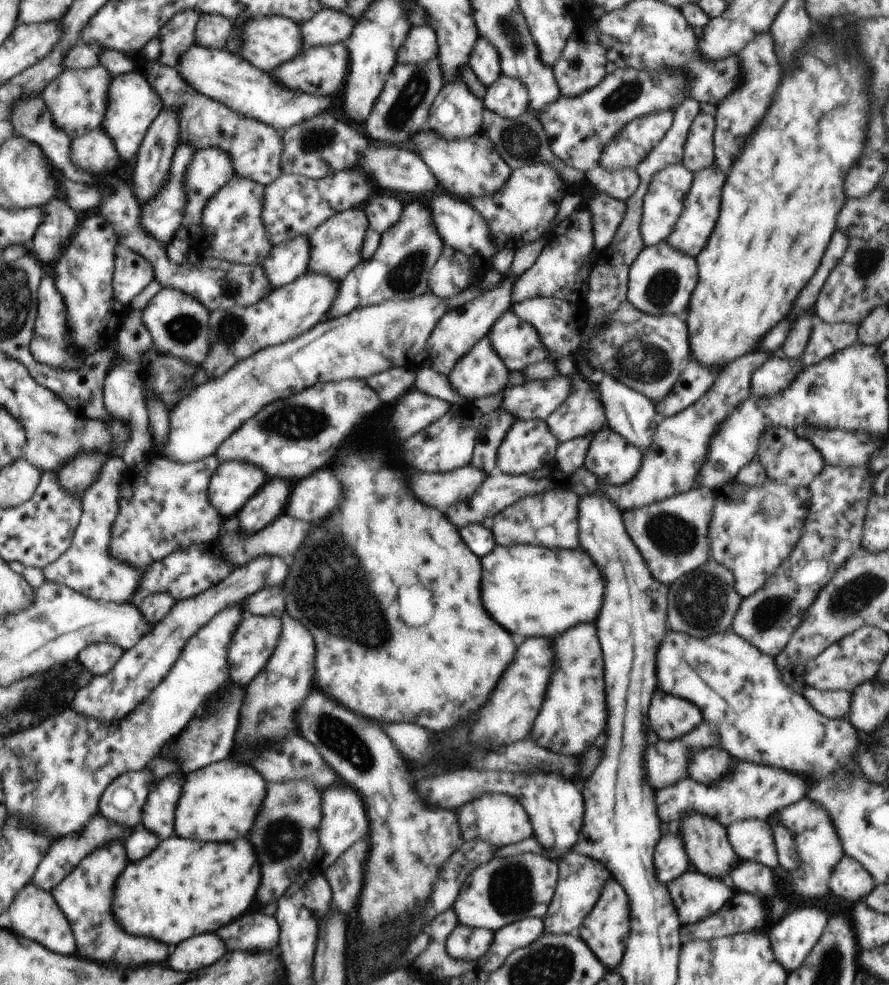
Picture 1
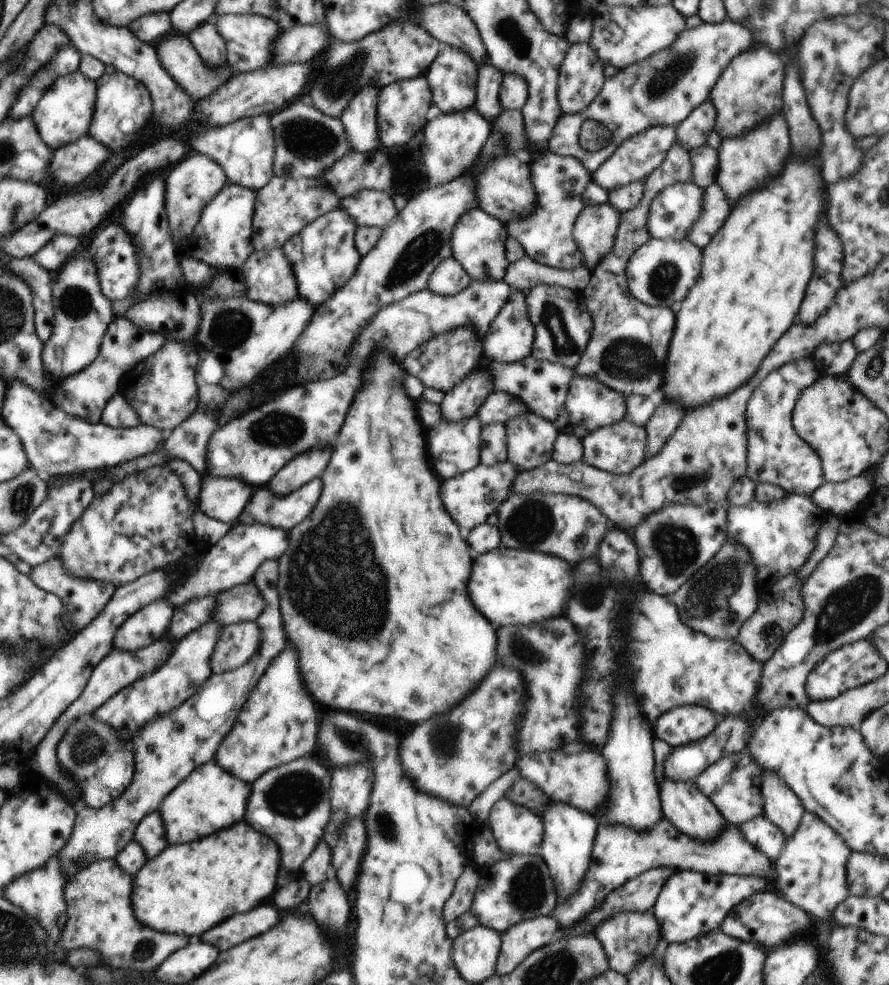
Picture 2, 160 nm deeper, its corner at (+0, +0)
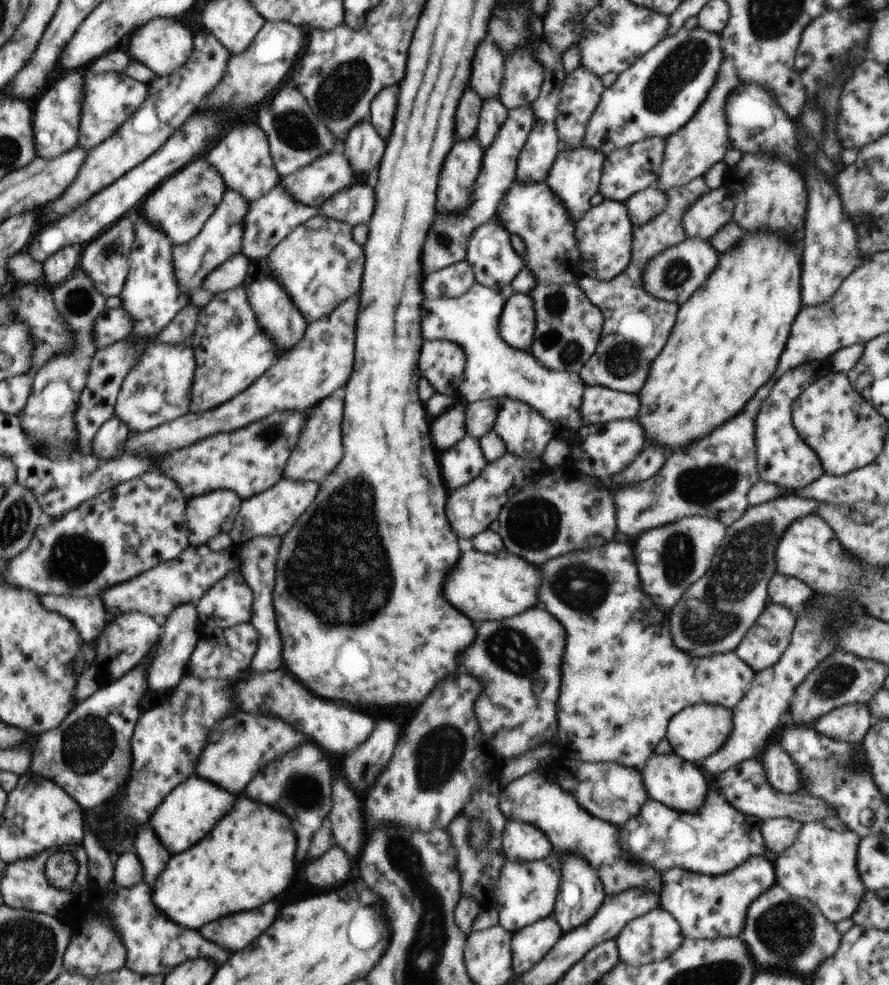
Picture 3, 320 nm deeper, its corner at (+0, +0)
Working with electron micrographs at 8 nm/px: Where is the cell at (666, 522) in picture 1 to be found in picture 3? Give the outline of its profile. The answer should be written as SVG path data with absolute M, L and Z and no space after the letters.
M684 518L672 526L662 526L650 532L644 532L636 542L636 564L644 592L648 592L660 608L670 610L676 602L683 598L684 590L690 588L696 580L707 573L717 548L726 536L725 524L719 520L700 518Z

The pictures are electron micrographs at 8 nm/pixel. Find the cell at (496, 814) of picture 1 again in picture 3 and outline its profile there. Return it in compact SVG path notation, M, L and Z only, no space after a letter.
M518 820L507 822L501 843L508 861L526 863L530 860L542 860L552 852L550 840L539 828Z

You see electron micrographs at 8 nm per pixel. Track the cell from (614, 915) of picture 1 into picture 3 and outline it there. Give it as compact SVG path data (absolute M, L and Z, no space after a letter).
M659 905L648 914L629 921L616 939L620 960L629 965L642 966L667 959L686 940L680 923L674 915Z

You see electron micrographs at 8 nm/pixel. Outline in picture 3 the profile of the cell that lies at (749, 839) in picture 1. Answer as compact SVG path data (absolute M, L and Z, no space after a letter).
M790 818L766 820L762 826L762 834L764 834L767 848L778 855L782 854L794 844L800 828L802 828L802 822L798 824L796 820L790 820Z

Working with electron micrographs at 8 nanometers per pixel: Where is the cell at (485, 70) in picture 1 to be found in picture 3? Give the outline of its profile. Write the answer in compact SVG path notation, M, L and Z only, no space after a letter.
M498 98L484 102L480 112L480 124L476 128L476 138L484 150L494 142L497 132L506 119L507 108Z

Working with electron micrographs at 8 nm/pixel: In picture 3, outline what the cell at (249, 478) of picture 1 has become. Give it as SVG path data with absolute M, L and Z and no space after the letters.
M226 489L212 491L187 501L185 512L189 544L197 547L219 535L228 534L234 526L243 500Z

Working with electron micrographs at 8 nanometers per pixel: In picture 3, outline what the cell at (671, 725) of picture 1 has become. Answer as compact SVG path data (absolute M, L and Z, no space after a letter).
M696 704L692 708L684 708L680 714L676 714L670 720L666 736L678 748L674 752L680 754L684 760L702 762L704 758L708 758L710 754L718 752L724 746L724 742L728 740L730 732L732 732L732 710L722 708L722 706Z

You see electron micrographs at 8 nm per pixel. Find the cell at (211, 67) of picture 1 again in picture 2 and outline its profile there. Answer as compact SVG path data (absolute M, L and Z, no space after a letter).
M172 31L156 44L155 51L164 70L196 100L214 92L232 74L230 68L212 72L196 52L188 34L175 34Z

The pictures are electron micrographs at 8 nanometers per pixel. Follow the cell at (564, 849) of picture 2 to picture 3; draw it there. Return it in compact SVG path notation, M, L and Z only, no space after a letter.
M564 858L560 880L560 900L556 900L554 916L564 933L586 924L604 902L604 888L596 870L582 858Z

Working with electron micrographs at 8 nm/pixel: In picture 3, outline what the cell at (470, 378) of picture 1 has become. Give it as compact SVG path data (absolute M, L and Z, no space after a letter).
M462 400L448 409L436 422L432 422L432 440L438 450L450 450L467 434L465 428L465 406Z

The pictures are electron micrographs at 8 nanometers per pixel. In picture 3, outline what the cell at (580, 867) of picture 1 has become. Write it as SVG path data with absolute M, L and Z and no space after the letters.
M710 786L708 788L708 794L706 794L706 800L702 804L702 808L696 812L676 812L656 800L648 800L646 806L642 808L642 812L638 814L638 818L632 818L628 822L628 826L624 826L620 830L620 838L622 838L622 844L624 848L628 850L628 854L634 858L634 860L644 860L644 864L660 870L660 872L666 872L670 870L672 866L678 866L678 868L686 868L690 872L700 872L700 874L708 874L708 876L720 876L720 874L726 874L730 872L732 868L740 866L742 862L756 856L756 854L762 854L764 852L764 838L760 834L760 826L762 826L762 820L756 818L756 816L746 816L742 812L738 812L732 804L728 804L720 790L716 786Z

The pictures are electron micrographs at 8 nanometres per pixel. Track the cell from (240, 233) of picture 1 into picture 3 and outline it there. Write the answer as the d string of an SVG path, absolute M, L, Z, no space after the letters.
M227 189L223 199L220 201L212 216L208 218L202 230L191 240L184 245L176 245L173 247L172 264L174 267L175 279L178 288L186 295L192 296L193 292L203 286L205 277L208 276L215 268L218 268L227 258L241 252L243 242L243 220L244 215L249 210L249 202L237 192Z

